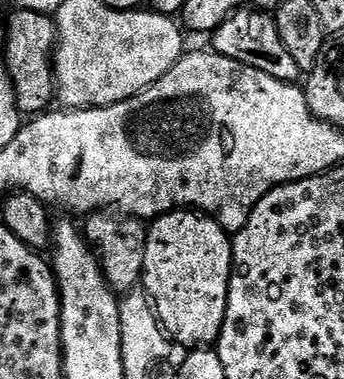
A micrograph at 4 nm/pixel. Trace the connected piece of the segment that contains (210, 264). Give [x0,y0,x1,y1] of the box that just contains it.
[141,209,233,349]

